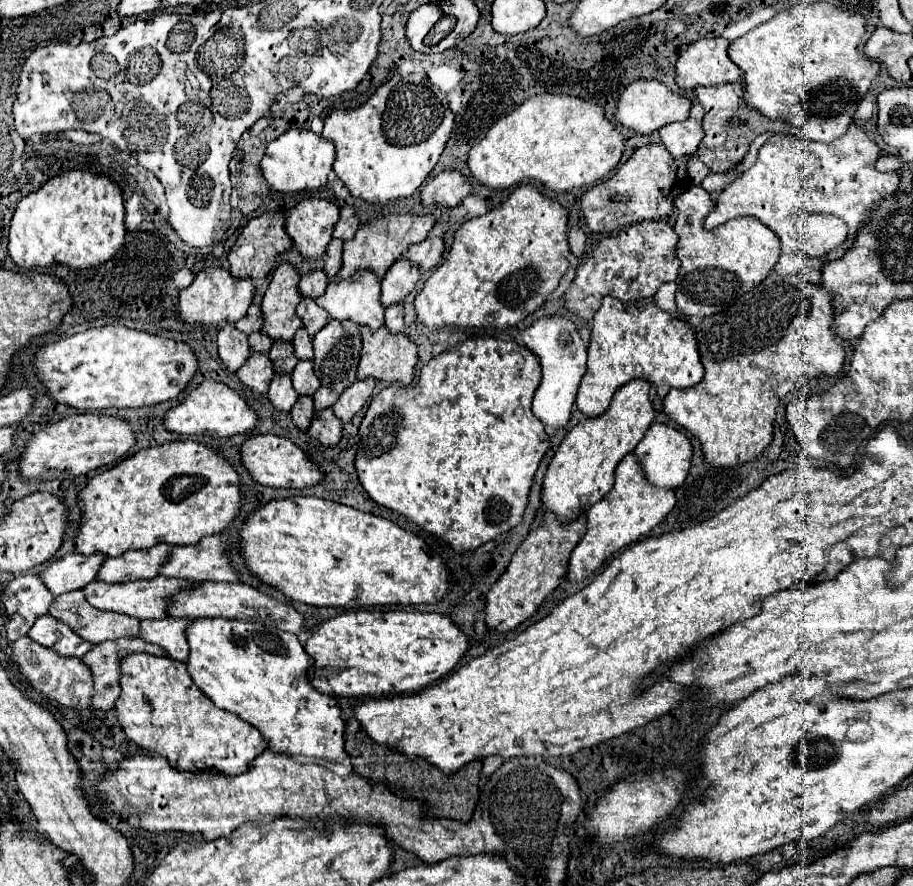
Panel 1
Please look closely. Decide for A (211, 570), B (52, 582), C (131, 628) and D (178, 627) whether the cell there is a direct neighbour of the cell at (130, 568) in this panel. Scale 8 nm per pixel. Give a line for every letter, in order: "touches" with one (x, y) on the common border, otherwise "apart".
A: touches (163, 560)
B: touches (98, 568)
C: apart
D: apart

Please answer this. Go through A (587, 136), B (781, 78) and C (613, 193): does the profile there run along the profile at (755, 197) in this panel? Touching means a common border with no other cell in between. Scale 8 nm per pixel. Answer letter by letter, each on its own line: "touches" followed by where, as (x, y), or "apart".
A: apart
B: touches (824, 141)
C: apart

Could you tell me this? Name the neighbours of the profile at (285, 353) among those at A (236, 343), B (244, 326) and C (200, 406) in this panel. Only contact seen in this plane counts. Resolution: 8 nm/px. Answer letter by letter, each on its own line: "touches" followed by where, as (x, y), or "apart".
A: apart
B: apart
C: apart

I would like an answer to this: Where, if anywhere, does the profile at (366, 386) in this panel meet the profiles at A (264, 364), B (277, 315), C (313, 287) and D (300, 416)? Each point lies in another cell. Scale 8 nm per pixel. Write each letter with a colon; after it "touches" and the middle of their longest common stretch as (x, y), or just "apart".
A: apart
B: apart
C: apart
D: apart

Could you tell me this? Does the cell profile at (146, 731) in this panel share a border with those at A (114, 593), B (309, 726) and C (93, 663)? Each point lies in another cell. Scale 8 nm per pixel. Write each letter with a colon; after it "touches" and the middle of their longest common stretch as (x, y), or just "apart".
A: apart
B: touches (223, 708)
C: touches (119, 668)

